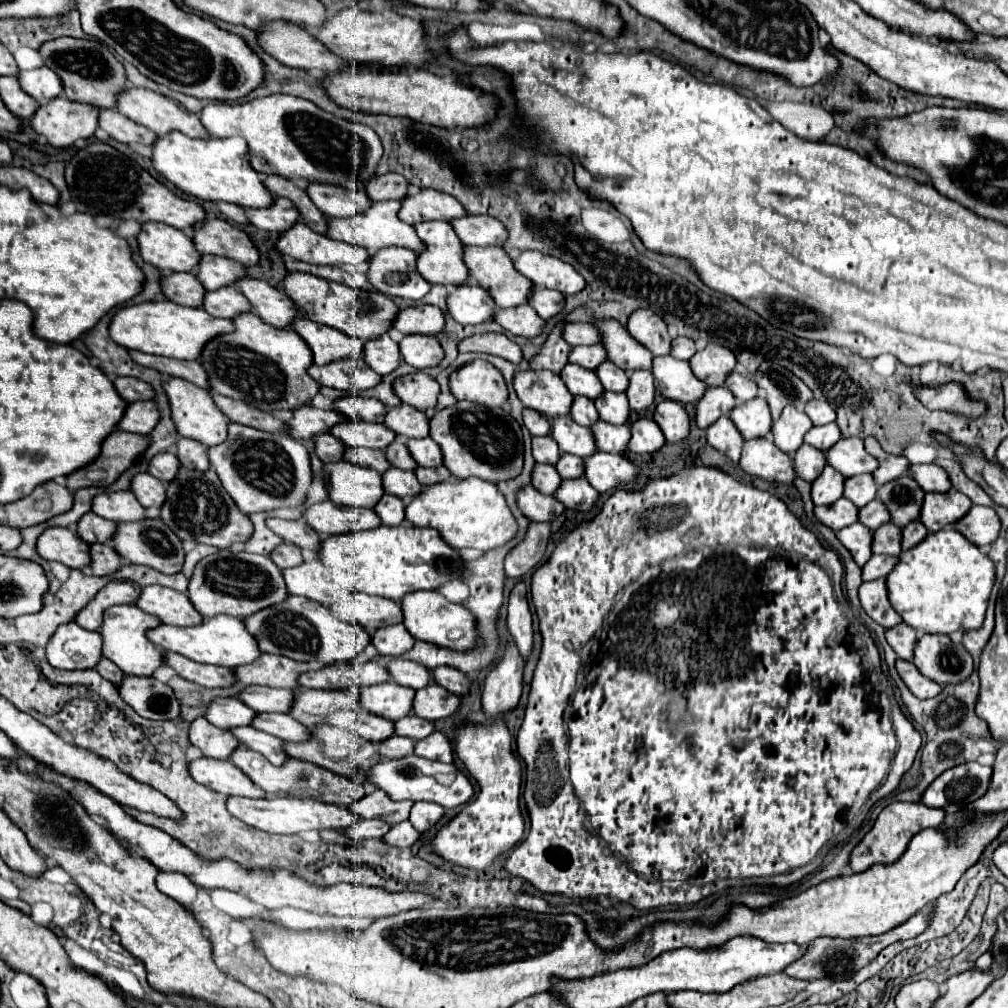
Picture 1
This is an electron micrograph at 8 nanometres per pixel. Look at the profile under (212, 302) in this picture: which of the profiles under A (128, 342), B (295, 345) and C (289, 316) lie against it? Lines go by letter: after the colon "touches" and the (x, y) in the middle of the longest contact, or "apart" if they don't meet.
A: touches (214, 316)
B: touches (242, 313)
C: touches (244, 295)

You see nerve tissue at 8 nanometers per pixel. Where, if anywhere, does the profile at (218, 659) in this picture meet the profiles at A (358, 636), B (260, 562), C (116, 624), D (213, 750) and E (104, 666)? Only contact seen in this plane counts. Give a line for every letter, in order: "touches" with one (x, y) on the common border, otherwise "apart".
A: touches (253, 636)
B: touches (225, 614)
C: touches (153, 641)
D: apart
E: apart

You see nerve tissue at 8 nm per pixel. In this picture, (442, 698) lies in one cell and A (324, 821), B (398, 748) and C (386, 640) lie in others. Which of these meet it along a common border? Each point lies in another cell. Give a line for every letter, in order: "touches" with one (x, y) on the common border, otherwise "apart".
A: apart
B: apart
C: apart

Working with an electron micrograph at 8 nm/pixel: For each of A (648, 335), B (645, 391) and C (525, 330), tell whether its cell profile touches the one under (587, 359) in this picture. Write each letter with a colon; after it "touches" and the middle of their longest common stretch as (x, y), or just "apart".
A: apart
B: apart
C: apart

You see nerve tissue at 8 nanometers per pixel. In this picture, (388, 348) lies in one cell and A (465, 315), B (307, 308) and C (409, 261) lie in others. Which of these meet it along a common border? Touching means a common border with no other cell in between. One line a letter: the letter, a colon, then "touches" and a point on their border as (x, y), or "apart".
A: apart
B: touches (375, 339)
C: apart

